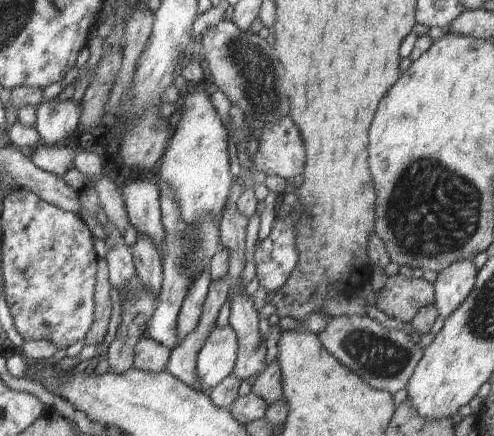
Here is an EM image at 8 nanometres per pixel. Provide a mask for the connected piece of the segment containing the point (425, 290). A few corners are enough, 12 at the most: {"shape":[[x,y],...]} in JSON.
{"shape":[[398,273],[387,278],[374,305],[409,325],[433,304],[429,281]]}

